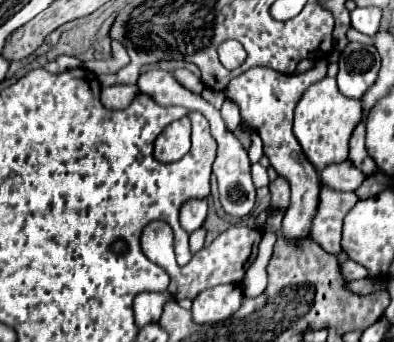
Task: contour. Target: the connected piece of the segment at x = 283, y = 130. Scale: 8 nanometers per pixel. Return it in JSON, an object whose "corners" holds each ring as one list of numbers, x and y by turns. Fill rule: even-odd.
{"corners":[[325,60,317,62,307,72,293,74,293,78,285,78,285,74,277,74,275,70,261,68,261,70,247,70,245,74,233,78,233,82,229,82,229,88,225,90,225,94,233,102,237,102,241,118,245,118,257,130,257,134,261,136,263,150,265,150,265,156,269,158,271,166,291,186,291,204,289,204,289,210,285,212,281,232,293,244,311,238,311,220,313,220,313,216,317,212,317,206,319,206,319,188,321,188,319,172,305,158,295,134,291,132,293,110,295,110,299,98,303,96,303,92,311,84,323,80,325,76,327,76,327,62]]}

